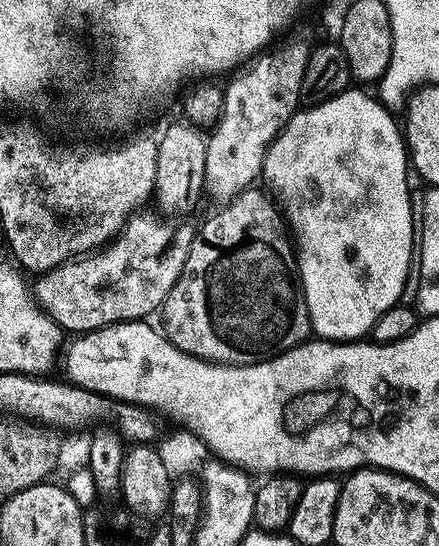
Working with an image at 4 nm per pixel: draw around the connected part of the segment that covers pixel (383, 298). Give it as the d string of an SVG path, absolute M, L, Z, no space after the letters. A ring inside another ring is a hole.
M346 91L341 96L331 99L322 105L314 105L298 112L296 117L289 121L288 127L277 138L276 143L269 148L265 160L264 180L269 180L268 188L279 206L288 228L291 230L292 240L295 242L297 268L301 271L301 285L305 289L307 307L311 315L313 333L320 340L335 341L338 343L357 343L368 338L373 328L383 319L387 311L402 304L402 297L409 281L409 273L415 264L415 197L409 194L409 173L411 177L411 162L409 151L405 144L402 126L392 112L381 104L376 96L368 97L365 93Z

